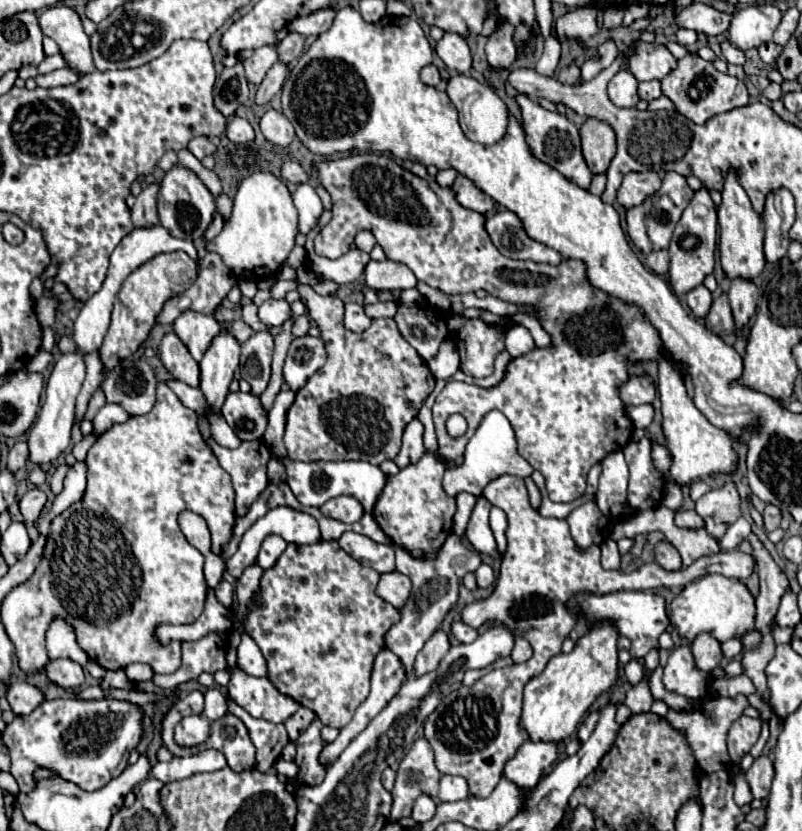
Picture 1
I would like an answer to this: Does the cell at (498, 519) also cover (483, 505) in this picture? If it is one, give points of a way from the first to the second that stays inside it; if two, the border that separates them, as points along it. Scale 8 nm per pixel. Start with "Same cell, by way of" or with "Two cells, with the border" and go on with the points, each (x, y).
Two cells, with the border (494, 508), (490, 512), (489, 521), (491, 529), (493, 530), (493, 535), (496, 539), (498, 554), (500, 554), (501, 557)

